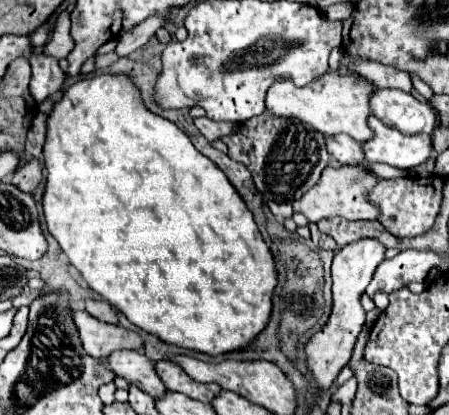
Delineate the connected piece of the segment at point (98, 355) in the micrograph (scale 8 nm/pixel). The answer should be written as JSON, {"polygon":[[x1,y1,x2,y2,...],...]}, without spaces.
{"polygon":[[74,311,74,323,80,331,82,345,86,353,94,359,106,359,110,353,120,349,140,349,144,341,138,333,128,331,120,325,110,325,94,319,86,311]]}

